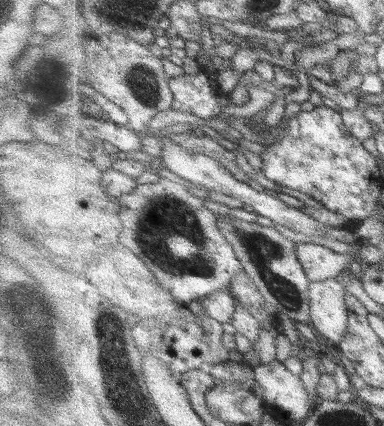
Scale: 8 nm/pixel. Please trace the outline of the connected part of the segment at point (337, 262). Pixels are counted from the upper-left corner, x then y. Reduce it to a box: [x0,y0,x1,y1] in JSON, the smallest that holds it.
[298,243,355,282]

